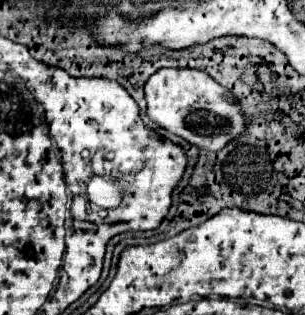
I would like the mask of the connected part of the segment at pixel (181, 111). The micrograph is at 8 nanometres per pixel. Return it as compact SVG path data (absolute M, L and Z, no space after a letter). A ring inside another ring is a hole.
M161 68L145 84L145 98L147 116L161 128L185 138L193 146L219 152L225 148L225 144L245 132L247 118L237 98L201 70Z

